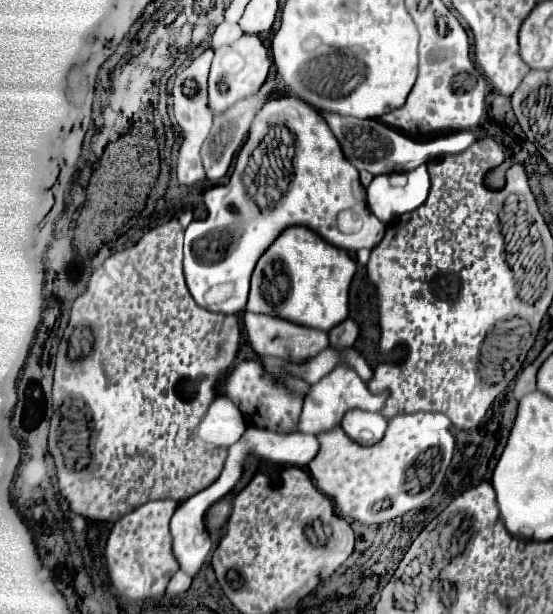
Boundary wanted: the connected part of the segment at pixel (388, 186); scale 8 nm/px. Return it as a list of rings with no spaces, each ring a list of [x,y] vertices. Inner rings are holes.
[[[426,165],[408,173],[376,175],[366,191],[368,207],[380,221],[390,221],[392,217],[410,213],[428,197],[430,179]],[[400,177],[402,181],[396,181]]]

